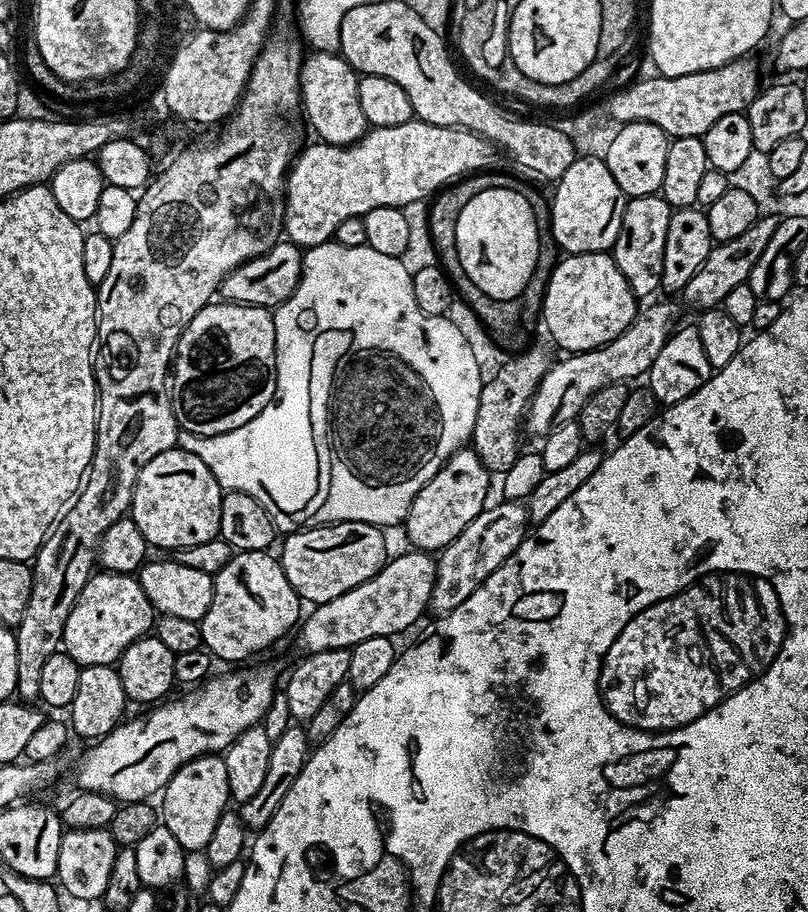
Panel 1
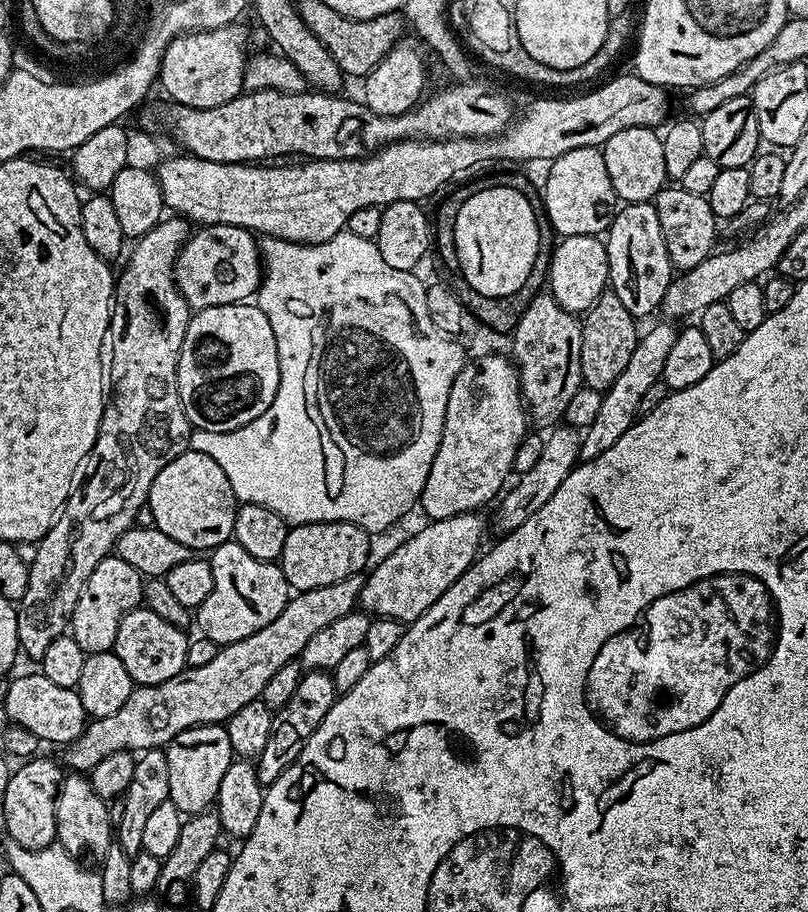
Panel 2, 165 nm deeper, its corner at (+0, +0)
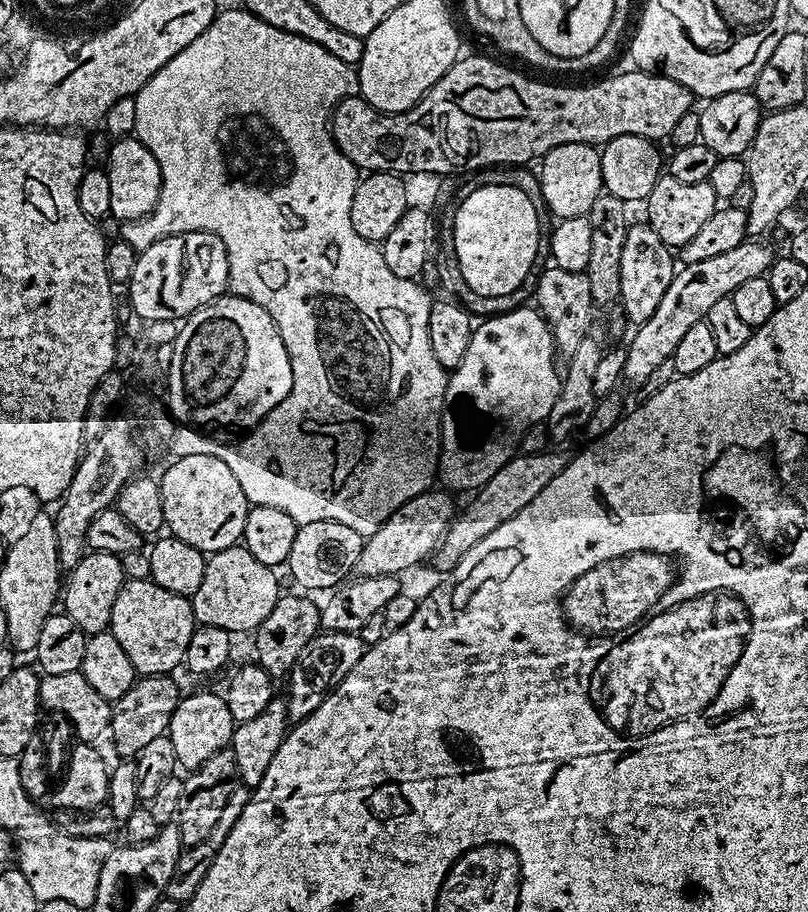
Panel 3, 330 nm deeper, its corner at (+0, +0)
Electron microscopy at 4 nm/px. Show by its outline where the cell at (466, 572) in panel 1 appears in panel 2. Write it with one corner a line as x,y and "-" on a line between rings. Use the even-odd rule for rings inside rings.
556,426
544,436
544,449
542,458
538,458
538,463
530,470
519,473
516,488
509,487
507,491
499,497
496,508
496,524
501,529
501,533
507,534
522,526
530,514
542,510
546,502
550,502
550,494
562,486
562,482
567,478
572,469
576,467
580,460
580,442
582,436
575,427

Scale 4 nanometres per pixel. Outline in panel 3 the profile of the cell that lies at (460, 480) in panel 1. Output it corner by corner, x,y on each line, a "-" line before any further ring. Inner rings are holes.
516,306
511,312
489,315
485,324
477,323
470,347
466,349
466,358
462,358
458,367
451,369
440,421
438,476
444,479
443,487
453,493
471,493
483,488
494,474
498,474
498,470
502,470
505,462
517,455
529,428
547,421
550,410
554,410
562,383
558,368
556,372
556,343
548,329
548,321
535,307
524,307
528,306

